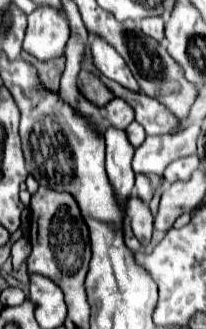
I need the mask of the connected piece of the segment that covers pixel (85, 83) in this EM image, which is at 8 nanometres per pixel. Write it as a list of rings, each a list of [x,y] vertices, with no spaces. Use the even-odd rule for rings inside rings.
[[[80,71],[78,73],[78,89],[90,103],[94,103],[98,107],[106,105],[114,97],[112,91],[98,77],[90,75],[88,71]]]

